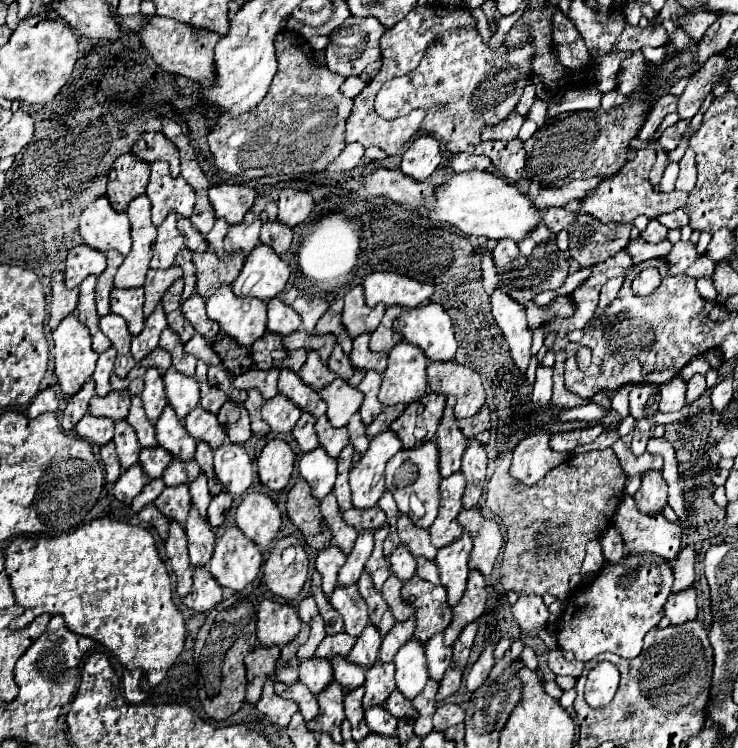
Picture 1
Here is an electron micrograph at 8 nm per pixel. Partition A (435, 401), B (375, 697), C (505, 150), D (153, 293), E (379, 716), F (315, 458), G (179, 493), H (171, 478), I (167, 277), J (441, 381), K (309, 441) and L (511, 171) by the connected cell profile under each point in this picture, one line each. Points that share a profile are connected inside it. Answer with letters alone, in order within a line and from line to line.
A
B
C L
D I
E
F
G
H
J
K

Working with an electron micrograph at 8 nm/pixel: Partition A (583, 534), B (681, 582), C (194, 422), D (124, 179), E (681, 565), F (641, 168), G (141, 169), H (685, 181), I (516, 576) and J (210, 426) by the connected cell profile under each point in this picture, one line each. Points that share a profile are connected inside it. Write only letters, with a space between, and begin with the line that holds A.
A I
B E
C J
D G
F
H

